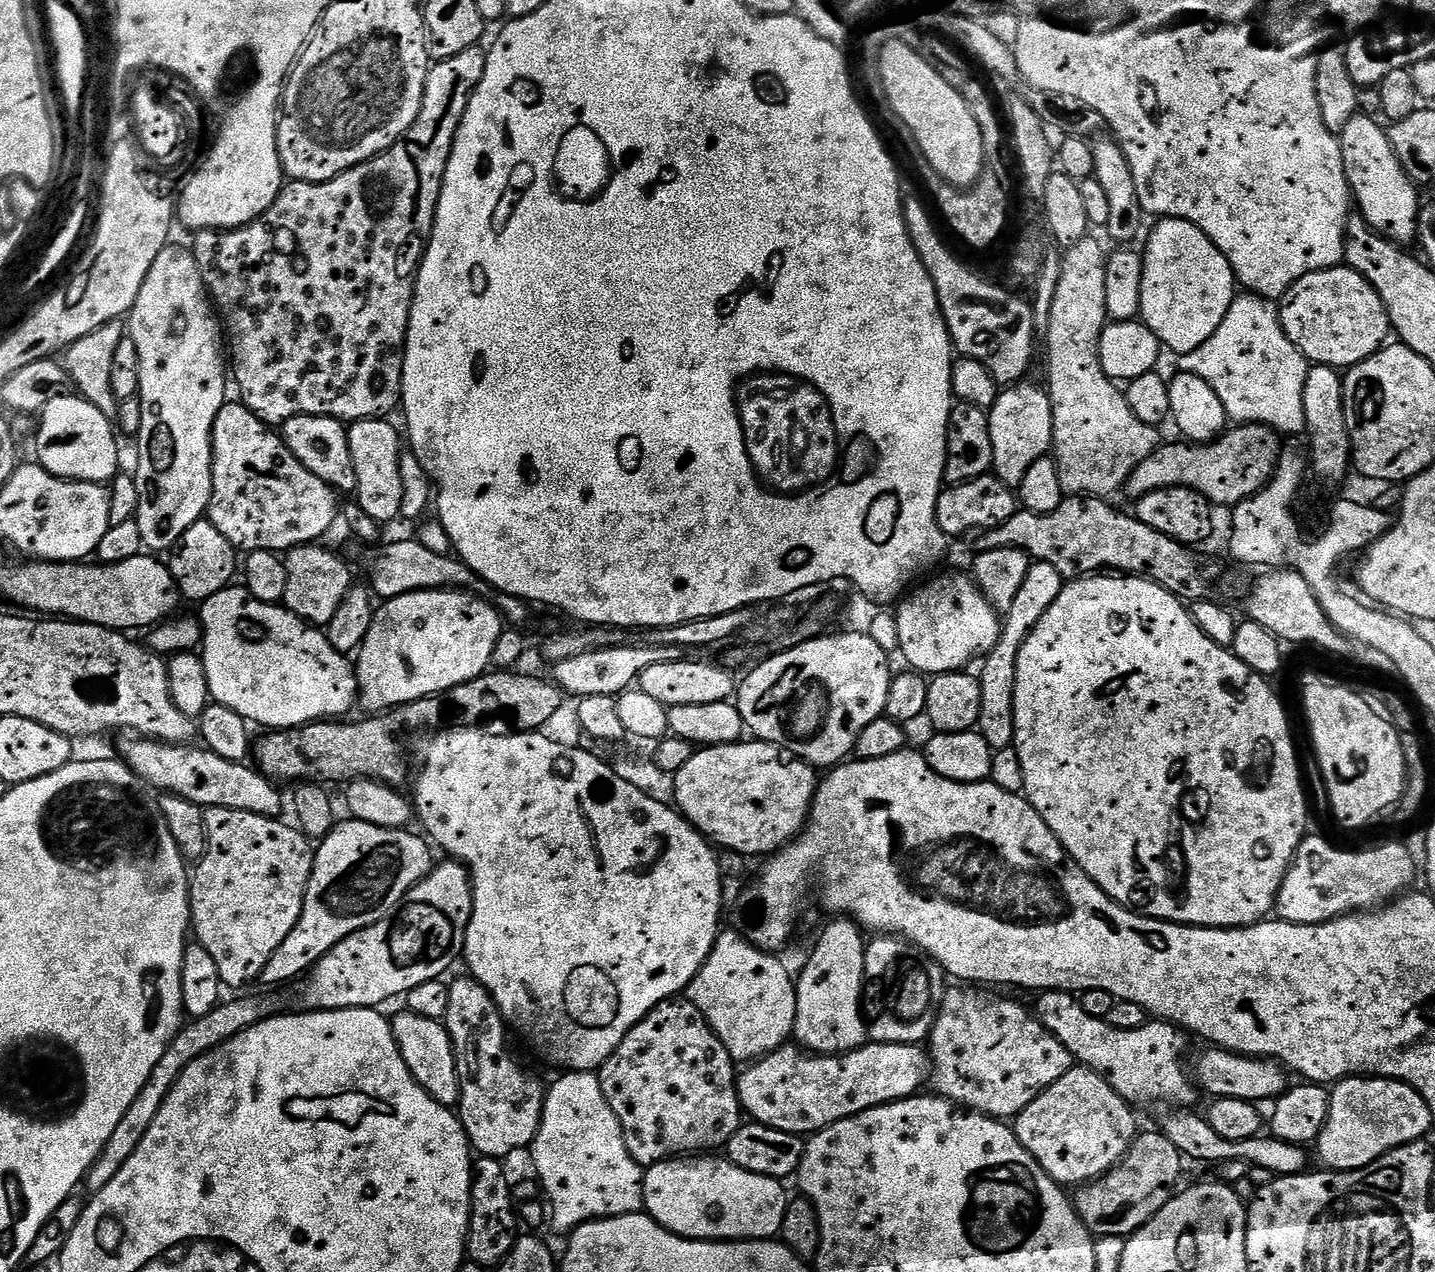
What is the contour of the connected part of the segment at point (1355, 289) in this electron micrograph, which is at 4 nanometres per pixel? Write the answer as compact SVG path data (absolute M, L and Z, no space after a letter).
M1347 266L1318 270L1298 278L1298 282L1294 282L1284 291L1278 307L1280 324L1286 338L1290 338L1290 342L1294 342L1297 350L1313 365L1328 364L1337 370L1347 370L1380 351L1389 339L1387 336L1390 336L1388 311L1382 298L1376 293L1374 286L1370 286L1370 282L1362 278L1362 274Z

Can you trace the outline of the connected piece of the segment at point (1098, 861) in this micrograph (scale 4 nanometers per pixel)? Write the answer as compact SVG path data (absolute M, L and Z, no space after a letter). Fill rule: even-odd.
M1093 574L1079 580L1069 580L1063 585L1061 593L1055 598L1053 604L1030 630L1017 654L1014 674L1013 726L1015 728L1014 747L1018 758L1022 758L1023 795L1028 803L1034 806L1042 822L1046 822L1046 826L1050 826L1052 833L1060 839L1060 844L1068 853L1069 860L1077 864L1110 899L1124 908L1130 908L1133 912L1139 912L1141 916L1150 916L1154 920L1168 920L1171 924L1191 924L1194 928L1245 928L1251 924L1258 924L1261 920L1273 915L1276 899L1288 868L1296 856L1298 846L1309 831L1308 804L1304 801L1304 784L1300 781L1300 764L1296 761L1296 748L1292 745L1292 732L1288 729L1288 716L1284 713L1283 702L1276 697L1275 690L1268 684L1271 683L1265 677L1252 673L1236 657L1235 652L1218 646L1218 642L1210 642L1210 638L1202 634L1198 622L1194 622L1189 605L1160 584L1146 580L1142 576L1127 574Z

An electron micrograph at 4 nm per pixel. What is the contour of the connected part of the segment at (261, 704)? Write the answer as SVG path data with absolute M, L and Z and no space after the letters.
M229 586L223 588L218 594L214 594L209 600L203 601L199 605L200 613L198 619L202 625L202 659L206 666L206 682L208 683L209 697L215 703L226 706L247 720L249 725L261 724L264 730L283 730L285 728L301 728L303 724L314 724L317 722L332 722L337 718L344 718L348 711L358 704L358 689L356 686L356 669L353 661L345 653L334 650L330 646L327 635L319 627L313 626L297 618L295 614L289 612L287 608L280 604L267 604L261 600L255 600L249 594L247 587Z

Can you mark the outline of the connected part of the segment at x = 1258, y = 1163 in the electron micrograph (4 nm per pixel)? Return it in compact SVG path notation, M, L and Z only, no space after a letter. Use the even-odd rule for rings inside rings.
M1168 1110L1158 1124L1159 1131L1164 1133L1170 1142L1179 1150L1181 1157L1201 1160L1204 1164L1215 1166L1227 1160L1241 1160L1254 1168L1270 1170L1275 1176L1299 1176L1309 1167L1308 1156L1303 1147L1285 1140L1277 1140L1271 1134L1261 1134L1254 1138L1246 1138L1242 1142L1230 1142L1230 1138L1222 1138L1210 1126L1210 1122L1196 1110Z

